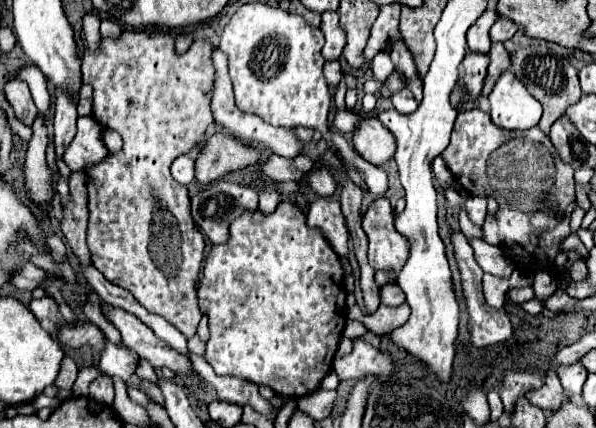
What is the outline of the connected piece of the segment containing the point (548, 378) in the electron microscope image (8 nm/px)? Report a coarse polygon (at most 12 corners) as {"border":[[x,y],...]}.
{"border":[[553,370],[541,388],[527,392],[527,400],[547,412],[567,396]]}

